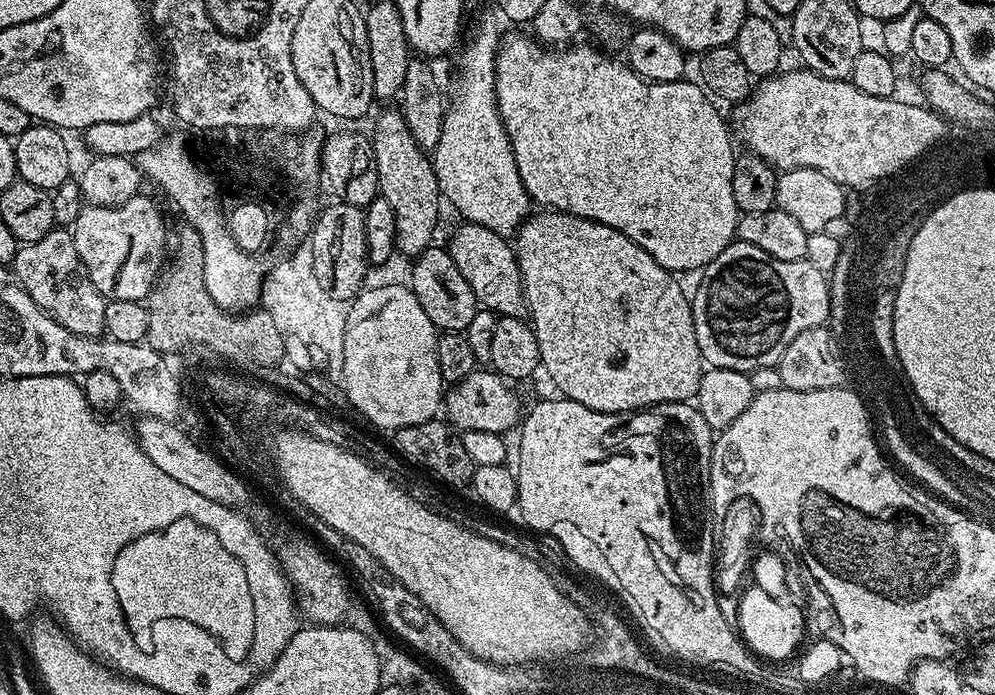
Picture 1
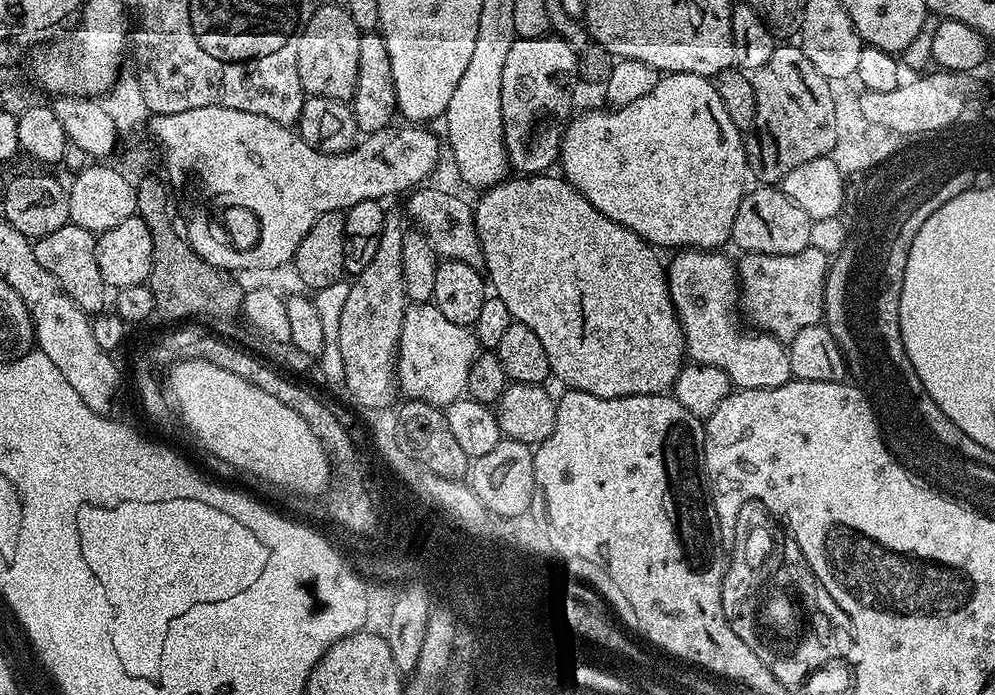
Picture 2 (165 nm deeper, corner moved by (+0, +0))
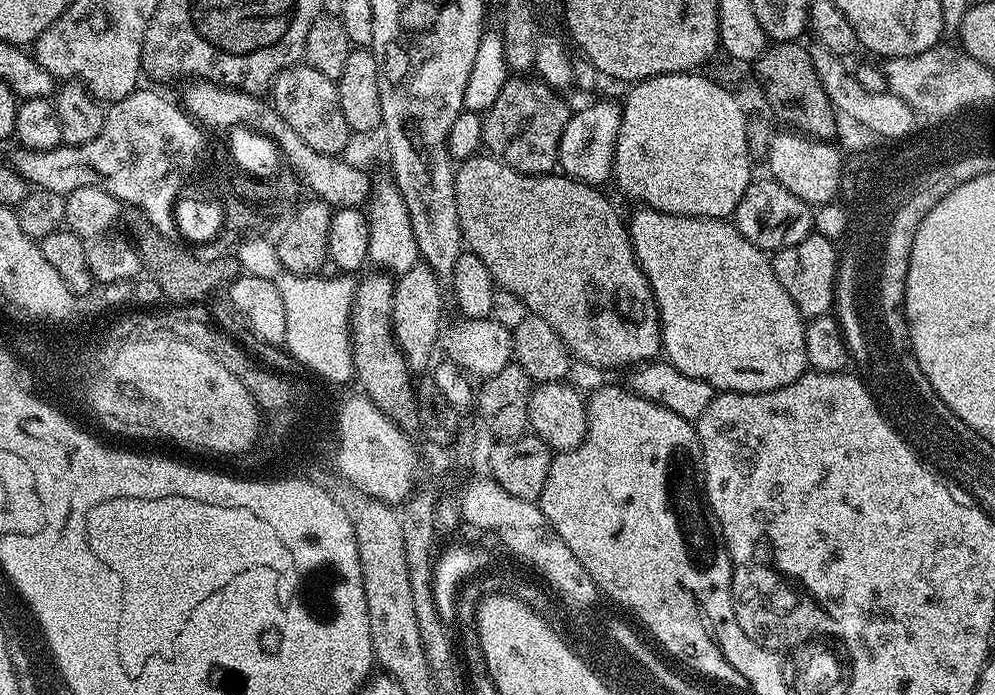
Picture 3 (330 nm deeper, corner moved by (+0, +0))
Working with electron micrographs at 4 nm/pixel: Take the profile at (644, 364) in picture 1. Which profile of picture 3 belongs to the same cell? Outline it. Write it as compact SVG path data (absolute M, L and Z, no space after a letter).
M477 154L469 160L459 161L455 169L454 198L457 200L458 218L463 232L463 243L467 251L473 252L482 262L486 262L486 270L490 270L492 279L497 285L510 294L518 294L522 302L526 302L529 313L534 316L546 318L550 326L566 342L569 352L577 361L589 364L592 368L628 368L639 366L645 362L652 362L661 355L660 342L660 313L656 311L656 299L652 293L650 282L644 271L640 269L640 263L632 249L632 240L628 237L628 226L625 217L616 213L616 208L603 196L599 187L583 184L572 180L563 174L549 174L547 176L523 176L518 170L514 170L509 164L503 164L491 154Z

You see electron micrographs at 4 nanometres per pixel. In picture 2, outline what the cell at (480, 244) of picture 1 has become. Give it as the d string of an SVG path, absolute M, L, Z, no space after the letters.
M422 186L409 193L407 204L404 204L404 210L407 217L417 223L415 224L421 232L428 237L432 248L435 250L439 259L454 260L466 262L475 268L481 269L484 264L484 255L481 252L480 240L476 232L476 215L473 205L469 204L456 194L440 190L438 188L428 188Z

